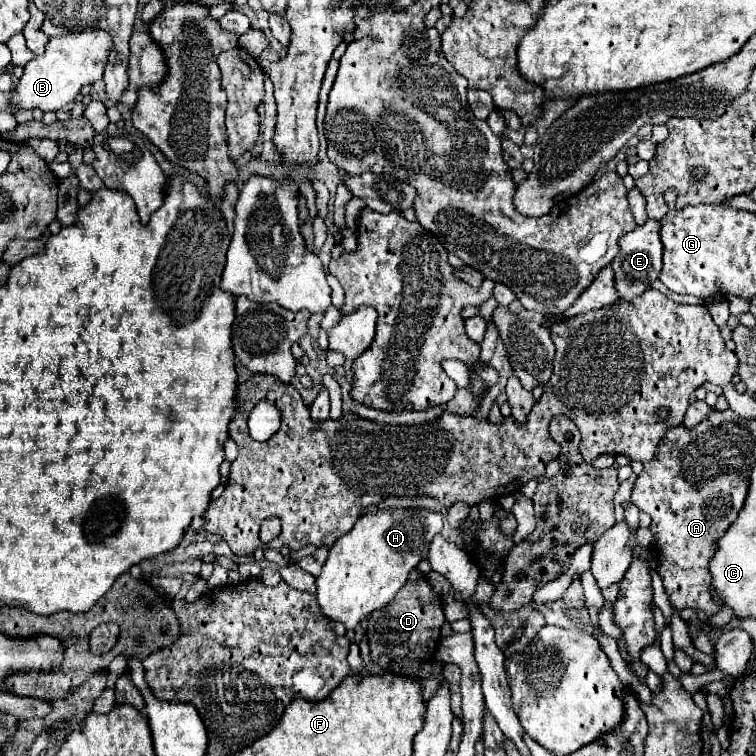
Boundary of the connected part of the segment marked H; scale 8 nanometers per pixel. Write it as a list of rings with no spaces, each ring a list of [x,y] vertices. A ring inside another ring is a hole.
[[[429,510],[365,512],[353,530],[329,548],[327,562],[315,580],[317,602],[325,618],[353,630],[371,612],[389,604],[405,584],[407,574],[427,556],[427,544],[443,528],[443,516]]]

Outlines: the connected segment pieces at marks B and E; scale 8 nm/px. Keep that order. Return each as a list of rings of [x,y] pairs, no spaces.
[[[101,28],[91,32],[53,36],[45,46],[45,54],[33,58],[25,66],[25,72],[11,94],[13,108],[41,108],[43,112],[55,112],[73,102],[83,86],[103,80],[103,70],[111,52],[111,44],[111,36],[107,36],[107,32]]]
[[[647,220],[645,226],[635,228],[619,238],[619,252],[615,260],[611,262],[611,268],[615,272],[615,290],[619,294],[619,300],[633,300],[635,296],[641,296],[651,286],[651,282],[659,278],[661,254],[663,254],[659,228],[661,224],[657,220]]]

